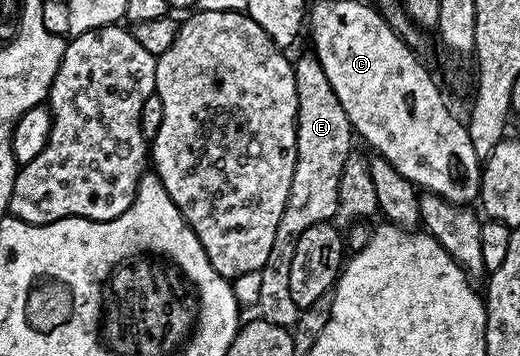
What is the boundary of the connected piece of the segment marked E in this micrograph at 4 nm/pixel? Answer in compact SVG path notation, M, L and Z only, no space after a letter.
M307 54L300 60L297 58L294 63L298 85L294 179L290 181L290 195L286 197L282 221L278 221L278 233L274 233L270 257L266 257L266 265L260 271L262 285L259 286L256 303L259 318L289 329L296 324L301 313L301 308L296 307L294 299L290 297L290 261L294 261L294 245L298 245L298 237L302 237L310 225L336 219L342 165L346 165L354 151L354 132L346 117L346 109L342 109L338 93L330 89L330 81L326 81L326 73L322 73L322 65L315 54Z

